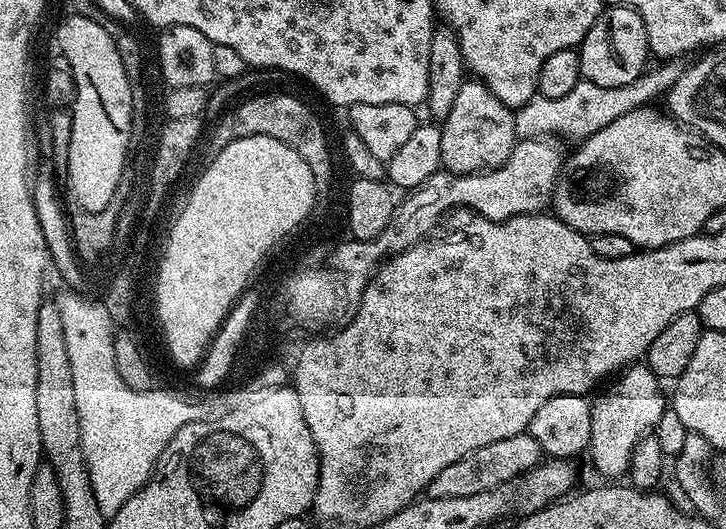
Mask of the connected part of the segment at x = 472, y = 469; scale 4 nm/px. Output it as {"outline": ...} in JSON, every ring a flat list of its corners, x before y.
{"outline":[[527,432,514,434,514,438,502,438,498,442,490,442,490,446,482,446,469,456,458,458,458,462,450,462,446,470,441,470,426,489,429,500,442,498,470,498,470,494,497,491,507,480,515,476,523,477,537,467,538,445,533,436]]}

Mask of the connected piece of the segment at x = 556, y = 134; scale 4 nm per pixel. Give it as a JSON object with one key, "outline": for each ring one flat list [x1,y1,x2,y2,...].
{"outline":[[667,62,661,63,660,68,645,70,634,82,626,82,626,86,598,86,589,80,580,79,562,98,546,98,534,95,523,106,515,109,514,130,520,140,533,138,561,138,573,136,576,142,583,142,590,134,602,130,602,126,610,126,614,118,622,118,630,110,636,110,653,103,656,95,667,93,672,83,684,72,685,65,671,68]]}

